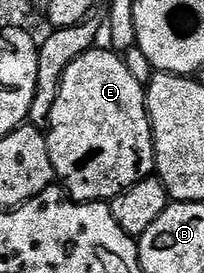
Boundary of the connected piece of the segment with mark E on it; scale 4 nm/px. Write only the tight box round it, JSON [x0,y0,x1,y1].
[46,48,156,202]

